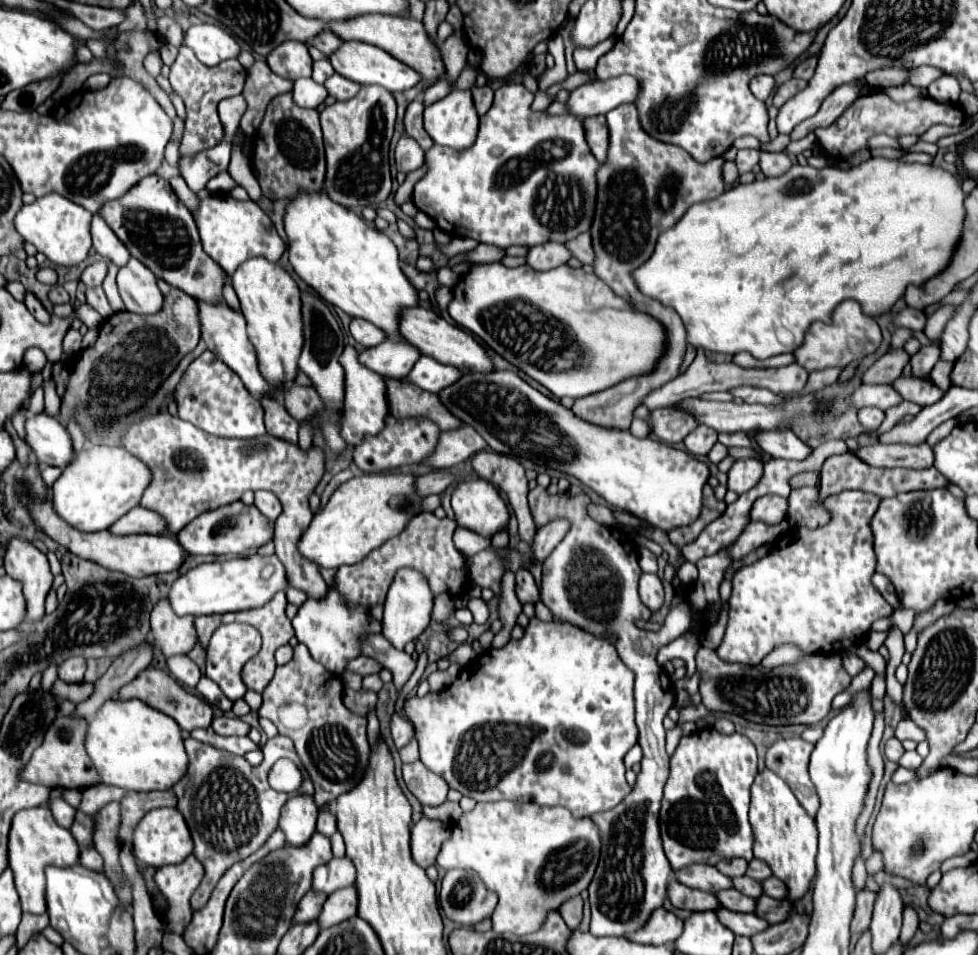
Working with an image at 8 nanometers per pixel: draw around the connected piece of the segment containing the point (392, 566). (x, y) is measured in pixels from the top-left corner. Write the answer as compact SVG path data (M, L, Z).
M421 513L409 523L409 527L399 537L385 541L383 547L371 551L363 561L349 567L339 567L337 579L333 585L345 595L347 601L373 607L385 601L385 595L393 581L395 571L401 567L413 567L425 573L435 595L441 591L447 591L451 595L461 595L469 587L469 577L467 577L465 559L455 549L451 539L455 527L457 525L451 519L437 519L433 513Z

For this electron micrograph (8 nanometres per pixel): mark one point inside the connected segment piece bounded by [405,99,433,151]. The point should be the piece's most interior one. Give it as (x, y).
(414, 128)

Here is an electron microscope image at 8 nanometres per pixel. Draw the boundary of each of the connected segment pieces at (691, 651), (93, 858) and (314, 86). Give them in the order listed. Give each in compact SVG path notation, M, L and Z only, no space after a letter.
M681 635L677 637L675 641L671 641L669 645L665 645L661 651L659 651L659 663L663 665L667 659L675 659L675 657L681 657L685 663L687 663L687 677L691 677L696 671L695 661L695 647L701 645L701 639L695 637L695 635Z
M81 849L81 859L79 859L87 869L91 869L91 871L97 871L97 873L101 873L103 871L103 859L99 857L99 853L97 853L97 849Z
M299 79L293 85L293 99L299 107L309 107L317 109L325 99L327 99L327 89L313 79Z

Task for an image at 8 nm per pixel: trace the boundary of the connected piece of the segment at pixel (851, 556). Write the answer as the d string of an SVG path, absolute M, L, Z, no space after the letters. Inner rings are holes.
M843 491L825 499L825 509L829 511L829 523L809 529L791 527L783 533L775 545L769 549L767 557L757 561L757 565L741 567L733 577L733 593L727 611L727 629L721 645L717 647L717 657L725 663L759 665L773 649L781 645L795 645L805 653L841 653L855 643L861 643L871 629L871 623L893 613L883 595L871 585L871 575L875 573L875 553L869 521L875 515L881 497L863 491Z

